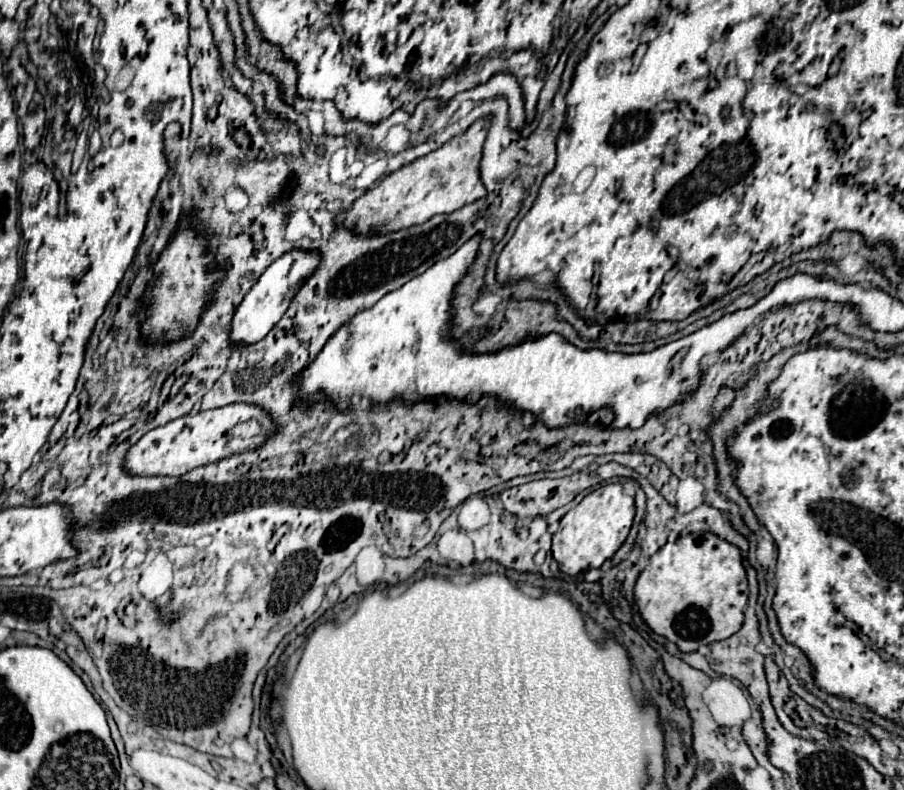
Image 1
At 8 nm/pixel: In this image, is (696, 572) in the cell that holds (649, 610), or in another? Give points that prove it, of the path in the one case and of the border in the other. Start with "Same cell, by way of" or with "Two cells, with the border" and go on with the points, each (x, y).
Same cell, by way of (682, 603)

